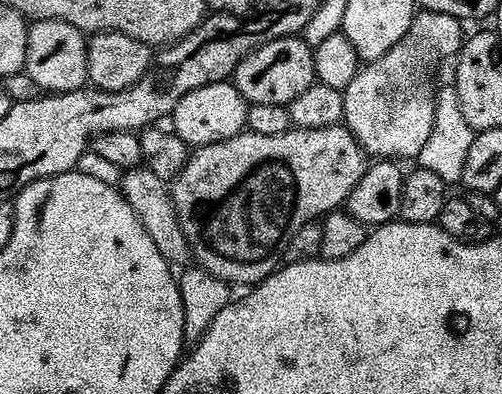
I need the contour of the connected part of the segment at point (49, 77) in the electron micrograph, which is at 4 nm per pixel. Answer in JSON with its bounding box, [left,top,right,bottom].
[25,20,90,94]

